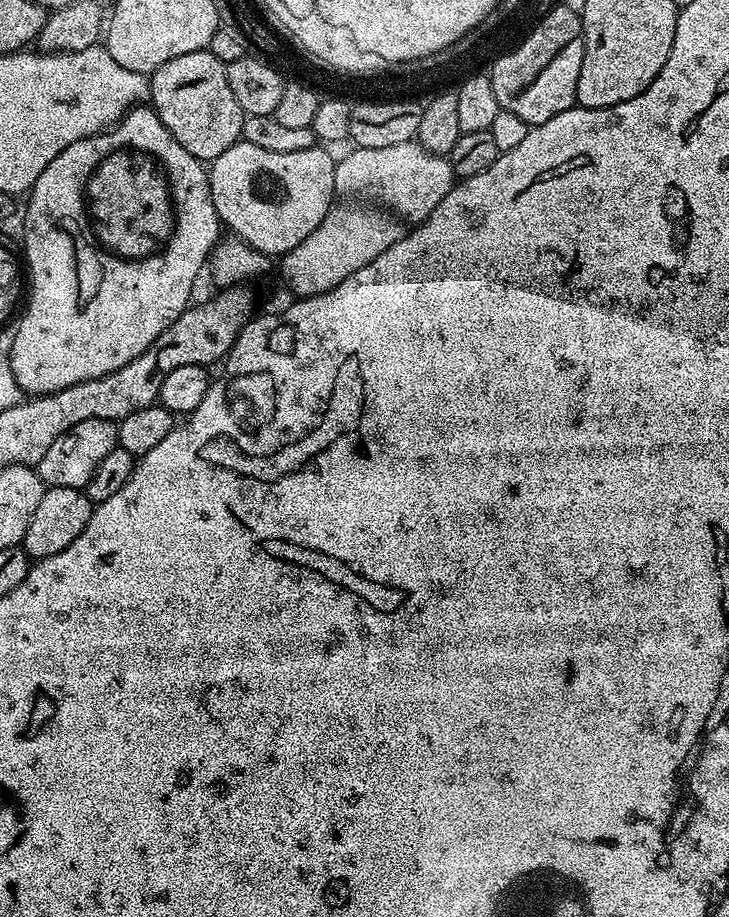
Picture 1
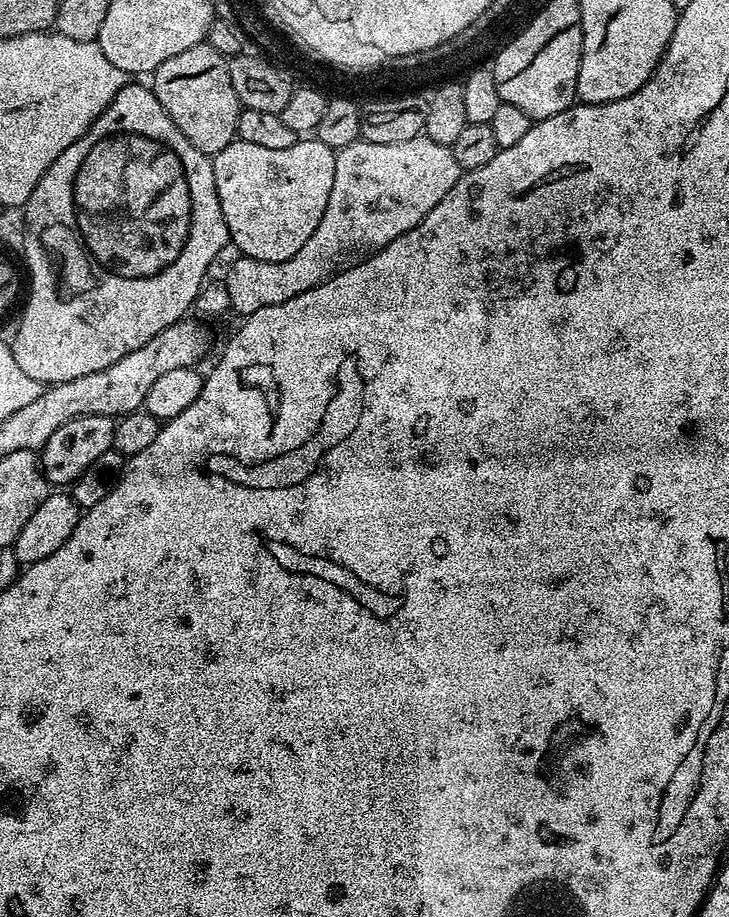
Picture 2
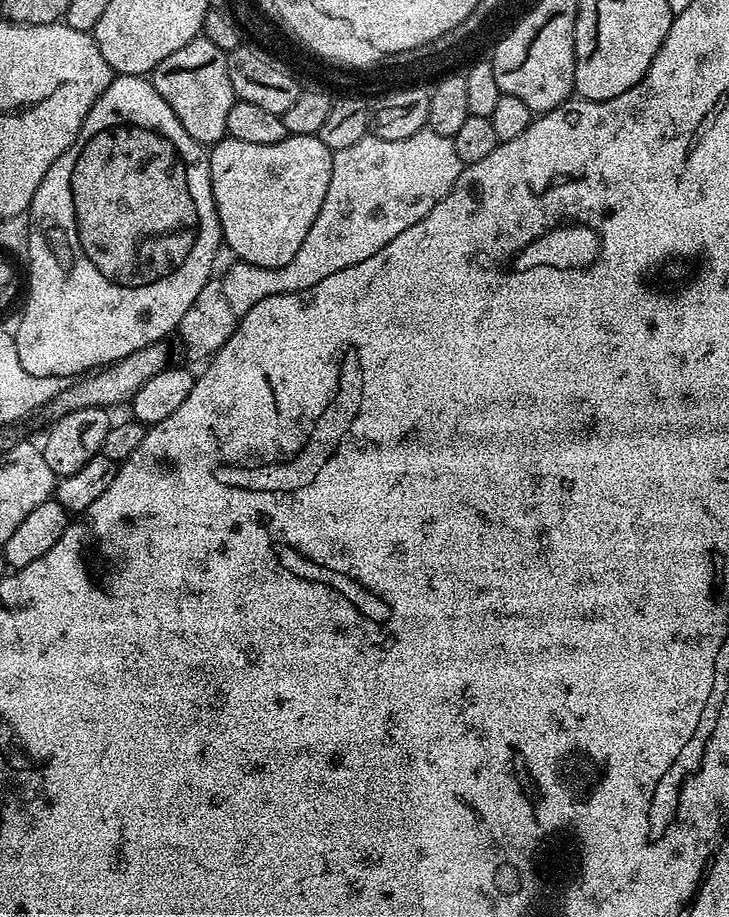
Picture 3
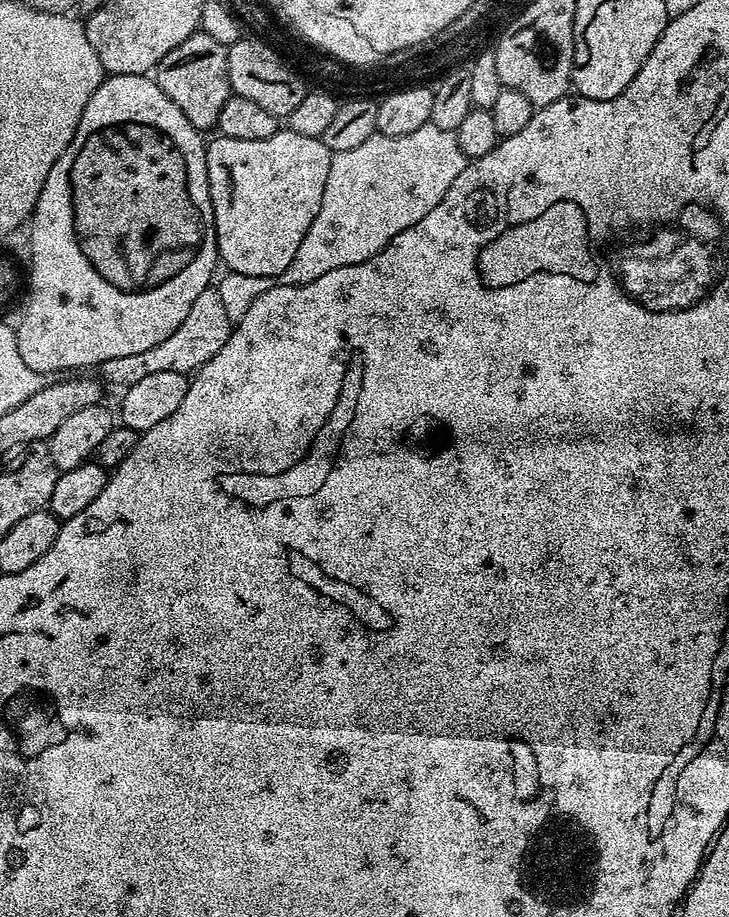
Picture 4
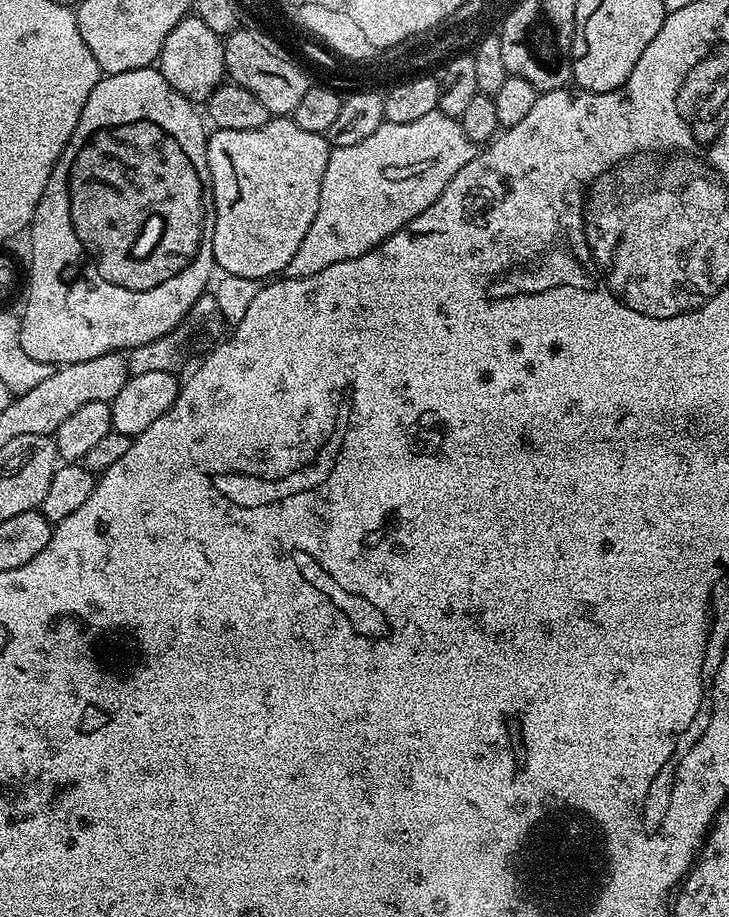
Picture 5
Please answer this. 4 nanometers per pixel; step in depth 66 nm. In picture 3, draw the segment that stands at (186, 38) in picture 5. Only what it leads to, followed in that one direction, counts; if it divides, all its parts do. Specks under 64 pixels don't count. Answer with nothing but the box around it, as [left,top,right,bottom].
[150,36,237,146]

